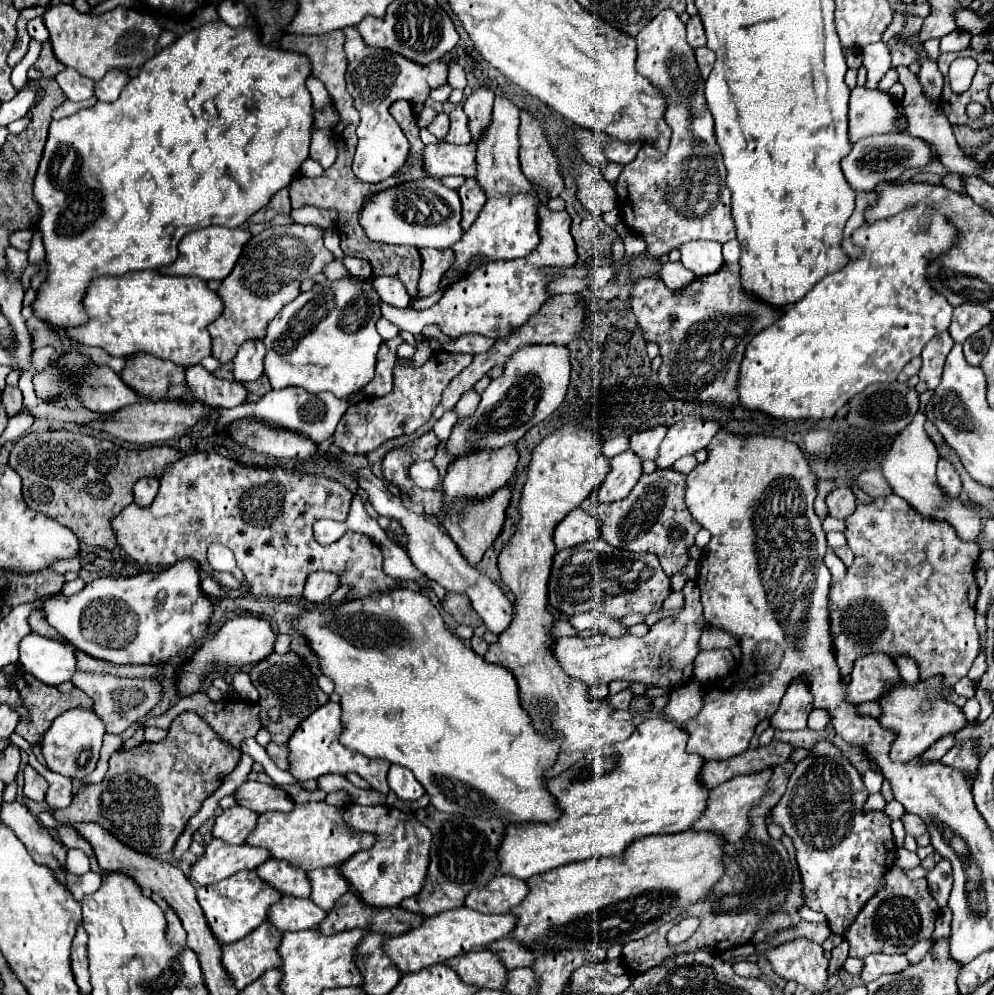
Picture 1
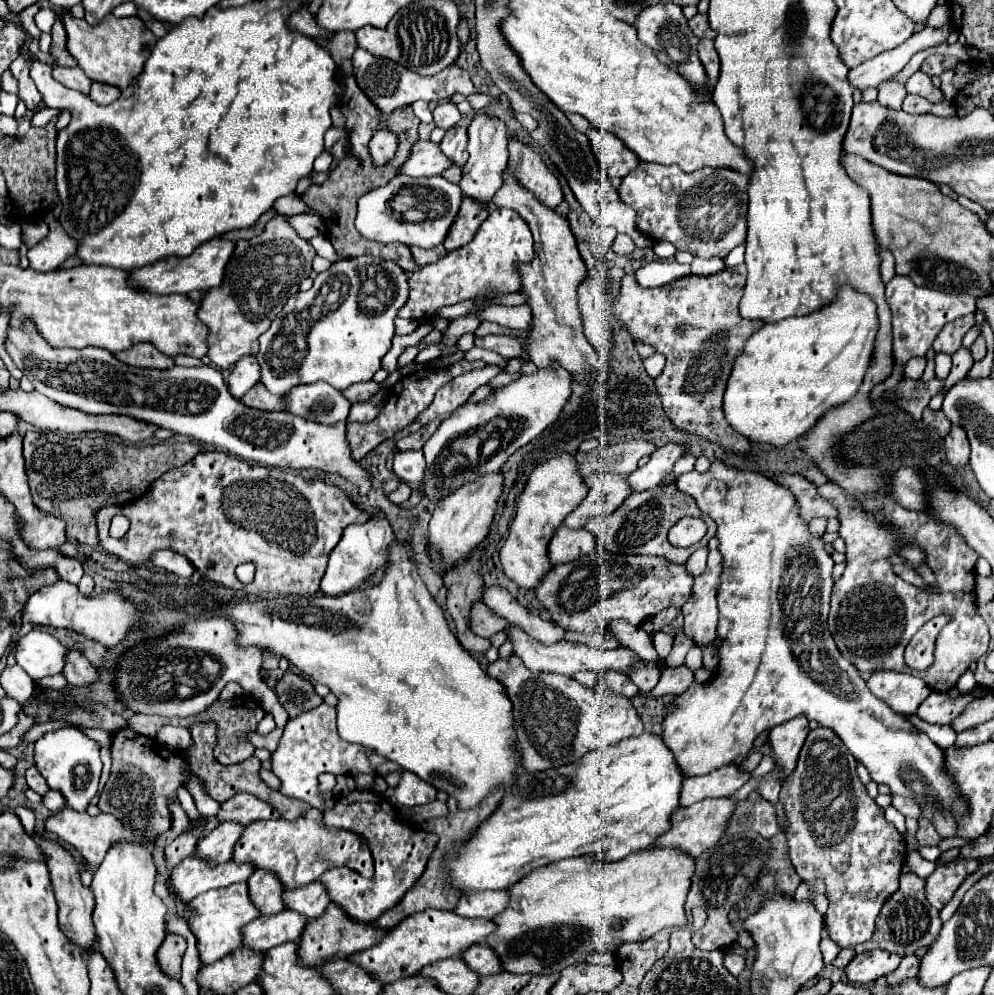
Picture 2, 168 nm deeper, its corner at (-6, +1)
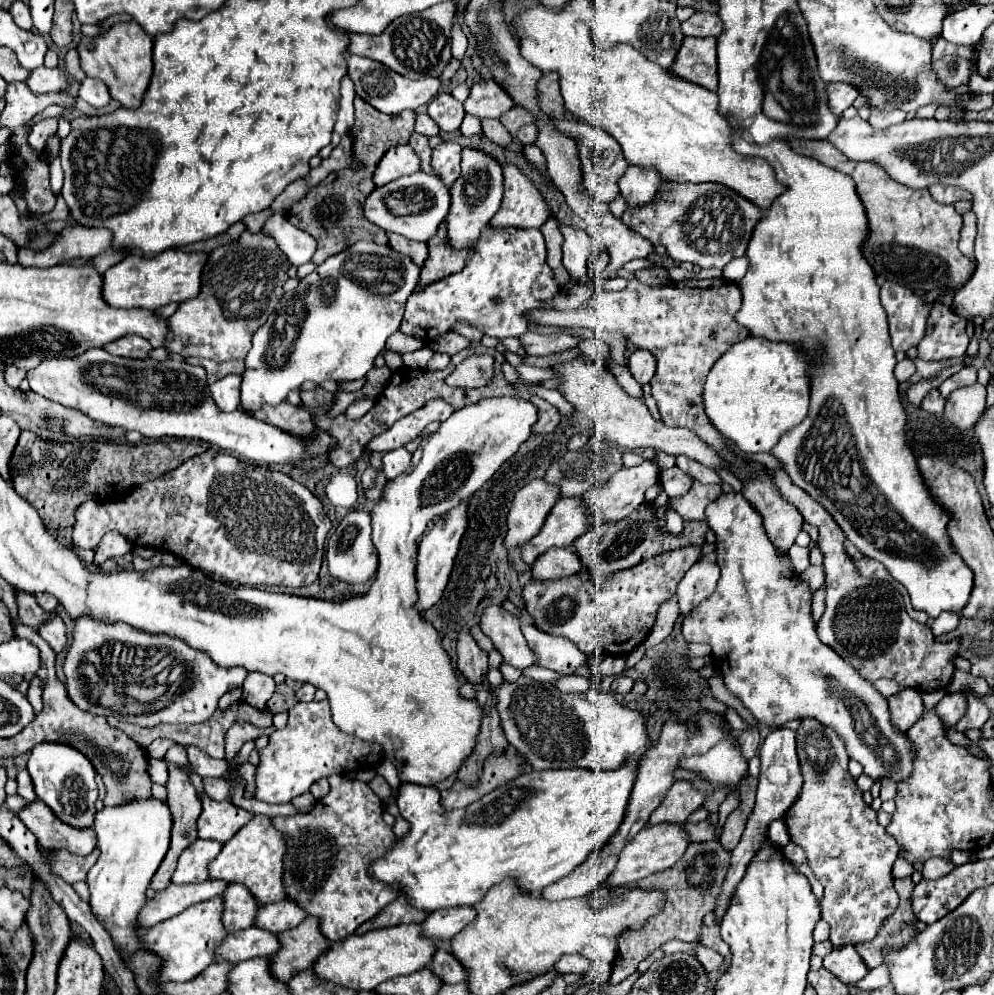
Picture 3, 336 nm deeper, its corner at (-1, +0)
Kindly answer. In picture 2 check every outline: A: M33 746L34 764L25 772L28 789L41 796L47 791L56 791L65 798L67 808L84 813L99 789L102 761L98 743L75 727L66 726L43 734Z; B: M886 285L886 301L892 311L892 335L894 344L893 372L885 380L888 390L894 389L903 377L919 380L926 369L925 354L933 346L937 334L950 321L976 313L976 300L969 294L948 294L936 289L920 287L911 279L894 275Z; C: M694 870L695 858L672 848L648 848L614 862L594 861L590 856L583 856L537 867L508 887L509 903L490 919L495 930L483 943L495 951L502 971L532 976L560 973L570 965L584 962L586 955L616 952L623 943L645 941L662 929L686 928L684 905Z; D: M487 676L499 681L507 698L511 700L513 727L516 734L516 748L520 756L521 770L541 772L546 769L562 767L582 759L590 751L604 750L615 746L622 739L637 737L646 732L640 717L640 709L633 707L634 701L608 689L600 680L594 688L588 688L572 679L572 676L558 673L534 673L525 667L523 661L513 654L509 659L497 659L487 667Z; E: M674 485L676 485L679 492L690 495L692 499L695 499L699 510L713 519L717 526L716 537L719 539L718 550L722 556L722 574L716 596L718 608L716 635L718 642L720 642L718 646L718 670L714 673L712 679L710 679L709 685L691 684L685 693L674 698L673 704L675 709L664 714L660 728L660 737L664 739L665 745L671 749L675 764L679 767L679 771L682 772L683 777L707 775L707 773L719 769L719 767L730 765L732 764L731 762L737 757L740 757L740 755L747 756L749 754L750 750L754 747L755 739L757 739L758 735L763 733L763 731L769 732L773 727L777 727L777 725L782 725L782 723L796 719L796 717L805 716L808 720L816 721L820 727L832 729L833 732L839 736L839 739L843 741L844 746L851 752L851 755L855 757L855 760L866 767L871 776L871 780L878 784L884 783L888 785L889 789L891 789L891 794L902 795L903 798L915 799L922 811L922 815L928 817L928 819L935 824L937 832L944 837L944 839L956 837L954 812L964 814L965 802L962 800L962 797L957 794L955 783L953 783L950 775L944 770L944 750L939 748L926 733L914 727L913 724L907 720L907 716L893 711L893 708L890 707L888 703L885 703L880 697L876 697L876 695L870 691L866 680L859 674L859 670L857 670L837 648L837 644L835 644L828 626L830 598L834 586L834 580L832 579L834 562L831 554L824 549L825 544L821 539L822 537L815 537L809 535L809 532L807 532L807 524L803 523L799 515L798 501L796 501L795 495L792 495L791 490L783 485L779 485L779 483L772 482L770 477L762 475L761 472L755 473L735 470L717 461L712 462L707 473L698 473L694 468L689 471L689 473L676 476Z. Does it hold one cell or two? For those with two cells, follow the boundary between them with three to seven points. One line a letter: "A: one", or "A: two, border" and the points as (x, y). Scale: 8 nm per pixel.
A: two, border (34, 764), (36, 770), (50, 789)
B: two, border (923, 356), (912, 357), (903, 366), (904, 376)
C: one
D: one
E: one

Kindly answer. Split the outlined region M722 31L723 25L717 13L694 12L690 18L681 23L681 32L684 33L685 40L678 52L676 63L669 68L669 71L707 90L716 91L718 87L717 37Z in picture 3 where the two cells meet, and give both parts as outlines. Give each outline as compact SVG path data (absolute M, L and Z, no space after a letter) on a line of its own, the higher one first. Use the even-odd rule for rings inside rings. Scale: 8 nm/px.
M694 12L681 23L681 32L685 37L719 37L722 31L722 22L713 12Z
M685 37L676 63L669 71L707 90L716 91L717 37Z

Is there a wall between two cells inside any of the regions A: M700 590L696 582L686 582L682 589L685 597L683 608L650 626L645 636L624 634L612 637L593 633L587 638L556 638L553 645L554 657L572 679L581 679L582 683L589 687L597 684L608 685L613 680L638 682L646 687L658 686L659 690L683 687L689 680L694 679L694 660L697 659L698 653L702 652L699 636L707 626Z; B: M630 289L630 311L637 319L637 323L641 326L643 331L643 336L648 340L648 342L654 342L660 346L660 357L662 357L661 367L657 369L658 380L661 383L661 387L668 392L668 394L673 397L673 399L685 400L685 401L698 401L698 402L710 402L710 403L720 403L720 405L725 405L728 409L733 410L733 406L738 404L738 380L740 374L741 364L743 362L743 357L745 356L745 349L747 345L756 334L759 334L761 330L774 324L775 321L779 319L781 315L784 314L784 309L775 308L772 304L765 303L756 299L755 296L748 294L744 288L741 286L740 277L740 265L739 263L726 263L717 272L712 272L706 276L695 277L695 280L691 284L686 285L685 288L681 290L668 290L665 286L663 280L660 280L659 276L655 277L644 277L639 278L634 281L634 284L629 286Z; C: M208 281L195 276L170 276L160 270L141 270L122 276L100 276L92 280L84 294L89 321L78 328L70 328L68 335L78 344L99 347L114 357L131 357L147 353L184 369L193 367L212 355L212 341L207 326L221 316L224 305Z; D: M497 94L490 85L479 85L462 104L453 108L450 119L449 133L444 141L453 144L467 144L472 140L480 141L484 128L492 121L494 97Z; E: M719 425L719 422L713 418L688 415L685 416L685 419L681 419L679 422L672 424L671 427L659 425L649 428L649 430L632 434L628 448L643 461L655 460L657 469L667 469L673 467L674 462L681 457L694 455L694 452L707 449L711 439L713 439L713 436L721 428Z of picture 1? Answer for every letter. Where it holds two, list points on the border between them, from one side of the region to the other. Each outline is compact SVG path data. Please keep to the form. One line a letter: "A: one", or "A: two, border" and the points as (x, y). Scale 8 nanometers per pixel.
A: one
B: one
C: one
D: two, border (462, 104), (462, 109), (468, 118), (471, 139)
E: two, border (668, 427), (657, 448), (657, 455), (654, 459)

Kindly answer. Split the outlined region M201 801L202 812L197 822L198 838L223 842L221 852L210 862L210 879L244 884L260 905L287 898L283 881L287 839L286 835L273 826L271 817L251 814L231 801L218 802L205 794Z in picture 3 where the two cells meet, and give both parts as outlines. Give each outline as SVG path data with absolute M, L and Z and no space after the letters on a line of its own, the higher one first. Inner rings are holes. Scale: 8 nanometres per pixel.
M202 795L202 812L198 817L198 838L218 840L226 843L243 828L255 814L242 807L235 806L231 801L218 802L208 795Z
M259 814L254 815L243 828L240 828L228 842L223 843L220 853L211 860L209 865L210 879L226 880L227 883L242 883L248 887L251 895L256 897L260 905L271 904L284 900L286 897L285 881L285 856L287 853L287 839L280 830L271 822L271 817Z

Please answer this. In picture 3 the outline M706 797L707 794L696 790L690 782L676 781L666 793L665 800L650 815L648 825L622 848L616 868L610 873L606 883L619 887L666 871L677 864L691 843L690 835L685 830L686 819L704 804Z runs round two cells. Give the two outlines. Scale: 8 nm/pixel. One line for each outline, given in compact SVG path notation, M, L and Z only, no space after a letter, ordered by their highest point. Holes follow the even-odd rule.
M678 780L666 793L665 800L652 812L648 825L686 823L686 819L704 804L706 797L707 794L696 790L690 782Z
M663 822L656 825L646 825L645 828L642 828L641 832L638 832L622 848L616 868L610 873L606 883L619 887L643 880L648 878L648 876L653 876L657 872L666 871L667 868L671 868L674 864L677 864L690 843L691 838L685 830L685 823Z

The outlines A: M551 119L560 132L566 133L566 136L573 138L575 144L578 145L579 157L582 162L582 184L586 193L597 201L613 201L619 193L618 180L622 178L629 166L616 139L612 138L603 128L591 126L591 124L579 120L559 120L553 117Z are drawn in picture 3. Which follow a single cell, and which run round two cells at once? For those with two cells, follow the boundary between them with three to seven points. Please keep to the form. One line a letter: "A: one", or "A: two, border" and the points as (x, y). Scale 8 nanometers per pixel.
A: one

